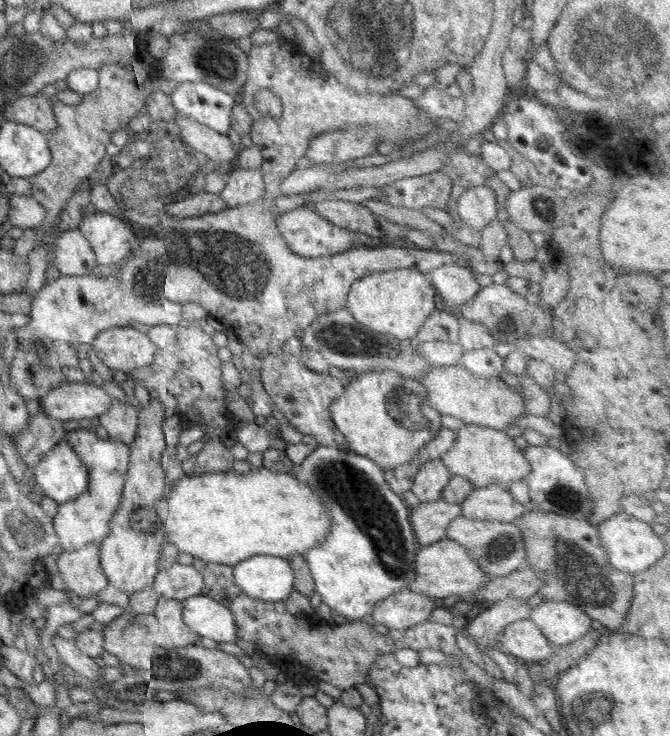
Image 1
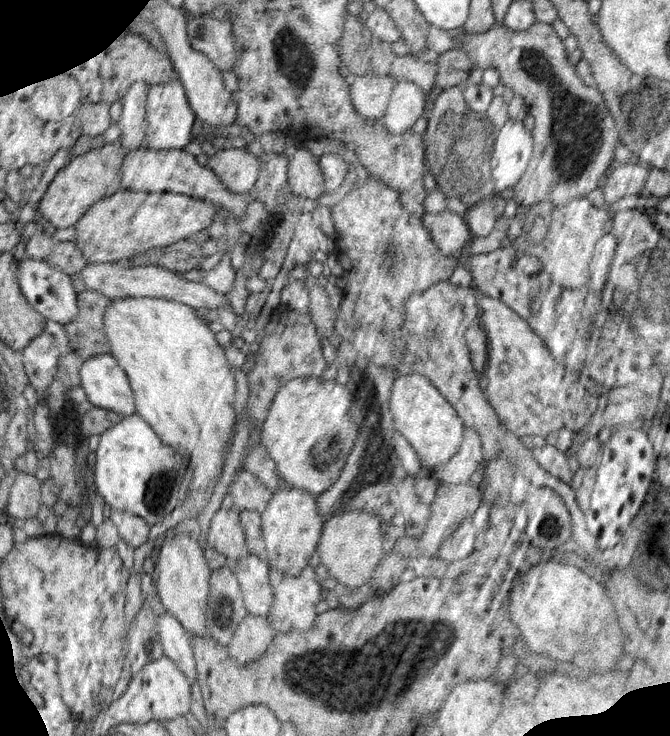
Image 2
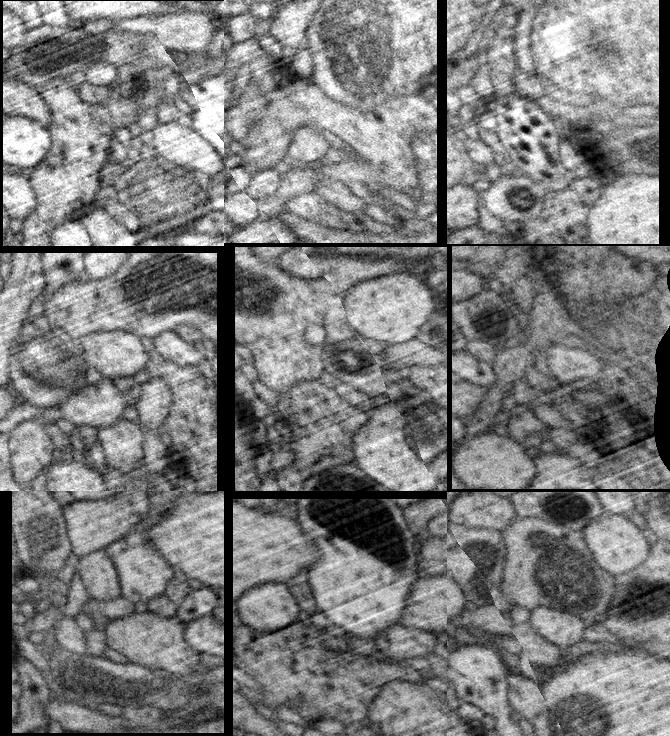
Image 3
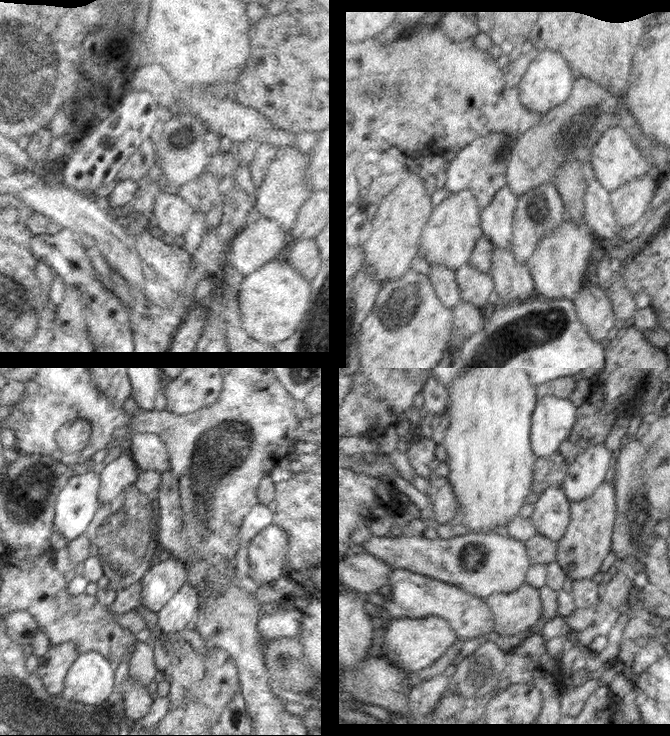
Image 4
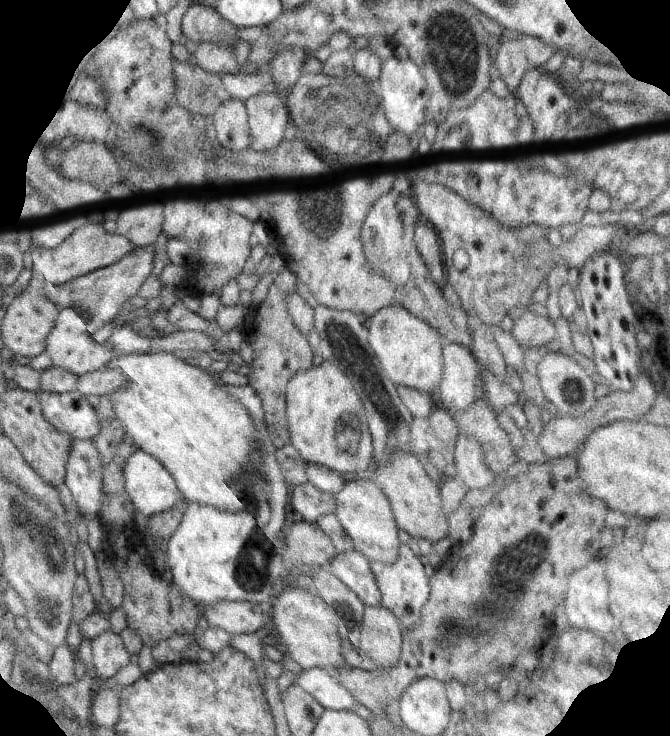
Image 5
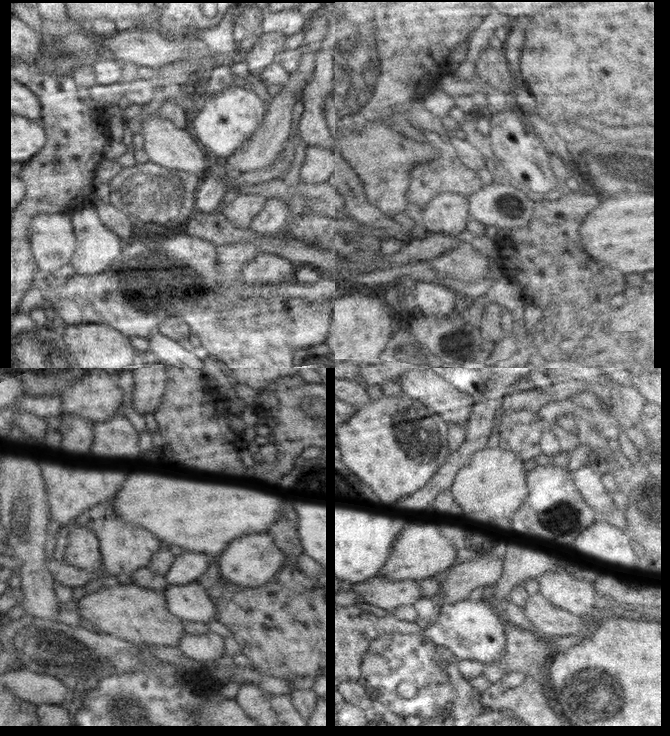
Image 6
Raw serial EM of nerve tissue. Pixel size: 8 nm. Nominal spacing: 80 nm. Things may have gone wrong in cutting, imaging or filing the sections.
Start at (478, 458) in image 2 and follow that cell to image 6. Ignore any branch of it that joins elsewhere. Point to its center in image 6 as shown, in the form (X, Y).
(439, 301)

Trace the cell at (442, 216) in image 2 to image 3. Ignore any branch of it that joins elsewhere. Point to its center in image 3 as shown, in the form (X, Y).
(242, 207)

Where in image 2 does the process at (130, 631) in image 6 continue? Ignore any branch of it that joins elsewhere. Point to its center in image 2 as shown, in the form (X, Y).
(14, 320)

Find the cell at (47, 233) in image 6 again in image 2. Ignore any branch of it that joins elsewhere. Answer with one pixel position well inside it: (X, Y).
(370, 95)

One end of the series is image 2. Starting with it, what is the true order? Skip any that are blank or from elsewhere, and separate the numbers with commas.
2, 5, 4, 1, 3, 6

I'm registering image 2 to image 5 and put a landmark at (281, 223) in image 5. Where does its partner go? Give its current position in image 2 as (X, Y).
(348, 254)

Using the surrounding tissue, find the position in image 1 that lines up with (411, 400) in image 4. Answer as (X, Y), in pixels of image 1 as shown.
(301, 429)

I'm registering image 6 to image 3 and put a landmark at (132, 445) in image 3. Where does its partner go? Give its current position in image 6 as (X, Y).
(123, 441)

